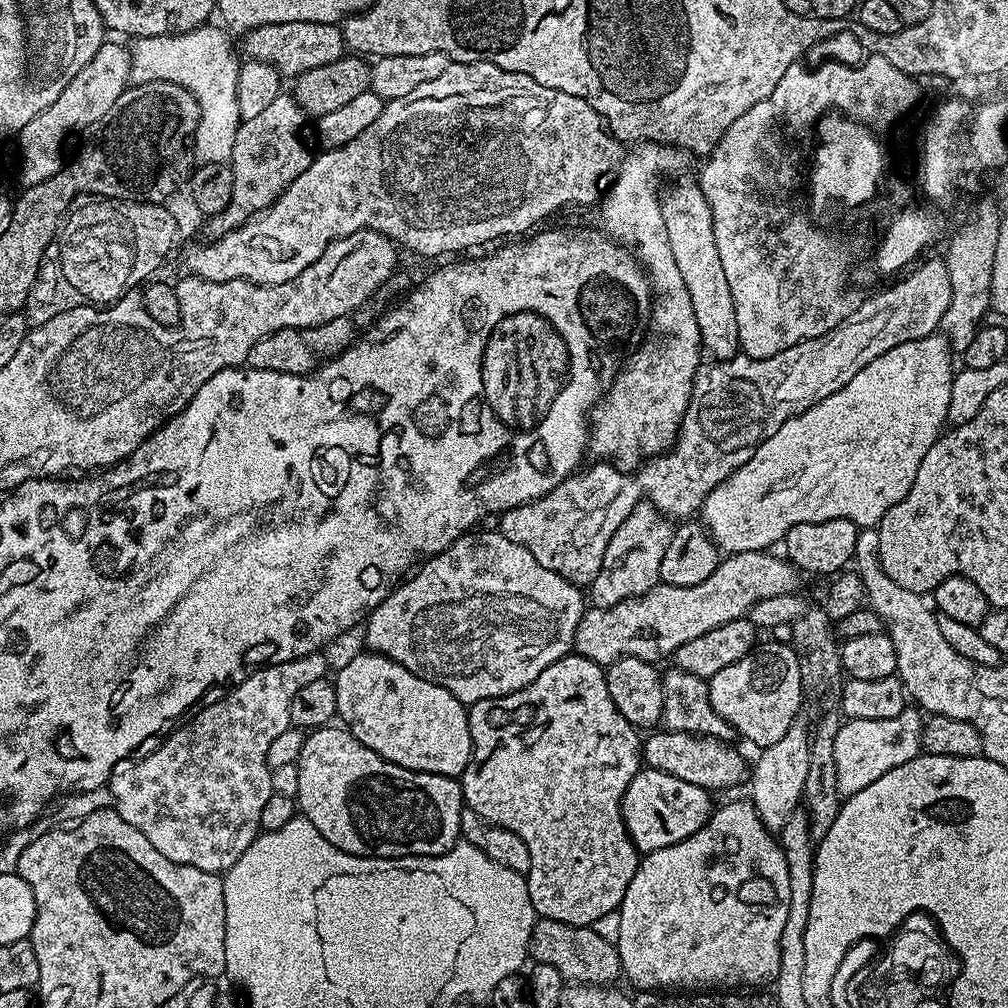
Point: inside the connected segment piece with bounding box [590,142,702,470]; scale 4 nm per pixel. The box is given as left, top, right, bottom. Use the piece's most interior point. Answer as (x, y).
(638, 416)

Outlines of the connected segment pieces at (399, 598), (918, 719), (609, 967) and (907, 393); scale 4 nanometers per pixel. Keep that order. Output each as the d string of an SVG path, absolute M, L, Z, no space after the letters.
M499 530L480 531L458 537L444 552L423 561L415 569L416 577L397 583L363 629L371 651L389 656L406 666L410 674L450 690L465 706L522 690L546 666L569 655L576 643L578 622L586 611L585 593L583 596L577 585L546 566L538 566L530 550L510 542Z
M912 706L904 707L902 714L894 718L844 720L834 739L834 766L837 767L837 789L841 797L847 798L858 794L858 790L866 790L870 782L878 782L878 778L894 770L894 766L902 766L921 755L920 734L923 729L921 713Z
M537 919L530 938L530 956L535 963L554 966L566 982L573 985L608 986L621 979L620 955L613 941L602 938L595 927L563 924L557 920Z
M933 334L926 338L902 342L894 346L894 350L886 350L882 358L874 358L870 366L862 366L862 370L858 370L858 374L854 374L854 378L850 378L850 382L846 382L842 390L830 394L830 398L822 398L822 402L810 406L810 410L791 416L786 422L776 427L774 434L770 434L770 438L766 438L752 449L745 459L749 460L741 468L733 467L726 479L703 502L702 523L721 553L763 552L771 549L773 547L771 544L779 545L785 534L794 526L806 522L849 520L856 524L857 529L877 527L880 519L886 514L886 510L890 510L890 506L906 498L910 486L914 486L914 474L918 474L918 466L922 466L922 458L926 458L926 450L930 450L930 446L934 446L936 439L945 431L950 406L950 386L954 375L952 356L954 357L953 349L949 345L948 337L943 334Z

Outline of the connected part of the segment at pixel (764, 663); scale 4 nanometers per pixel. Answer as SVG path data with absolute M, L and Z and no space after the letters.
M791 643L763 644L748 652L746 658L738 658L738 662L718 670L718 674L707 680L710 702L714 710L722 714L724 721L736 731L737 737L745 736L750 743L757 744L757 749L760 750L774 746L774 742L786 738L786 730L790 730L790 726L801 715L800 703L806 697L799 673L799 660Z

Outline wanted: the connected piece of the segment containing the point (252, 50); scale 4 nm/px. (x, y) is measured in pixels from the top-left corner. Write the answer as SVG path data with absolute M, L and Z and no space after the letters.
M282 22L270 26L250 28L243 33L243 55L249 60L266 62L284 78L301 76L306 70L318 70L326 62L334 62L346 55L344 34L339 23Z

